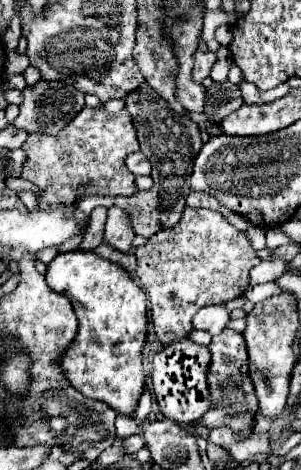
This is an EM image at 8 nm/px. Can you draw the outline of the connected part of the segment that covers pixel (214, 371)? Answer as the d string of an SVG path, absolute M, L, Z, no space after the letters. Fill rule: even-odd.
M225 328L221 334L213 336L213 342L209 346L211 350L211 366L209 366L209 390L211 390L211 410L197 420L197 424L205 424L209 428L219 428L219 426L227 426L233 430L233 434L237 436L247 436L251 432L251 420L257 414L257 396L255 396L255 388L253 382L249 378L249 368L247 368L247 348L245 348L245 340L243 334Z

